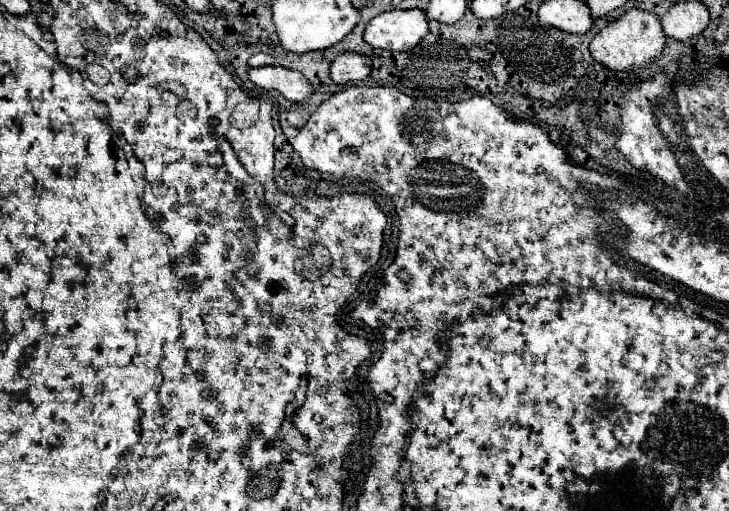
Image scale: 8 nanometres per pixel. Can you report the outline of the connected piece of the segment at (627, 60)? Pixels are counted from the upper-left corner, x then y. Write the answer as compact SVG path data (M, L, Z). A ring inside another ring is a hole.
M630 9L624 17L608 23L600 33L596 33L596 37L590 43L590 53L598 63L608 67L610 71L632 75L636 69L642 69L652 59L656 59L662 53L664 45L666 45L666 35L662 31L660 19L654 13Z

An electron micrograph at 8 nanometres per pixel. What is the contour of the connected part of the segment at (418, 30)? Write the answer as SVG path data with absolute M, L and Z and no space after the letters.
M396 9L372 17L364 29L370 47L388 51L410 51L428 33L428 19L420 9Z

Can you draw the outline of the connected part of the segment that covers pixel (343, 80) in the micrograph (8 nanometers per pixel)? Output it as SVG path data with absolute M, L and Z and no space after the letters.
M342 53L332 61L330 79L338 85L364 81L370 75L370 59L358 53Z

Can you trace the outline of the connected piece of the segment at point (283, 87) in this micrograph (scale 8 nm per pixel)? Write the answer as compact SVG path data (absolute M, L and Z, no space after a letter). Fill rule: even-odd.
M264 65L264 67L250 67L248 79L262 87L262 89L274 89L282 93L288 101L302 103L312 95L312 85L300 71L292 71L280 65Z

